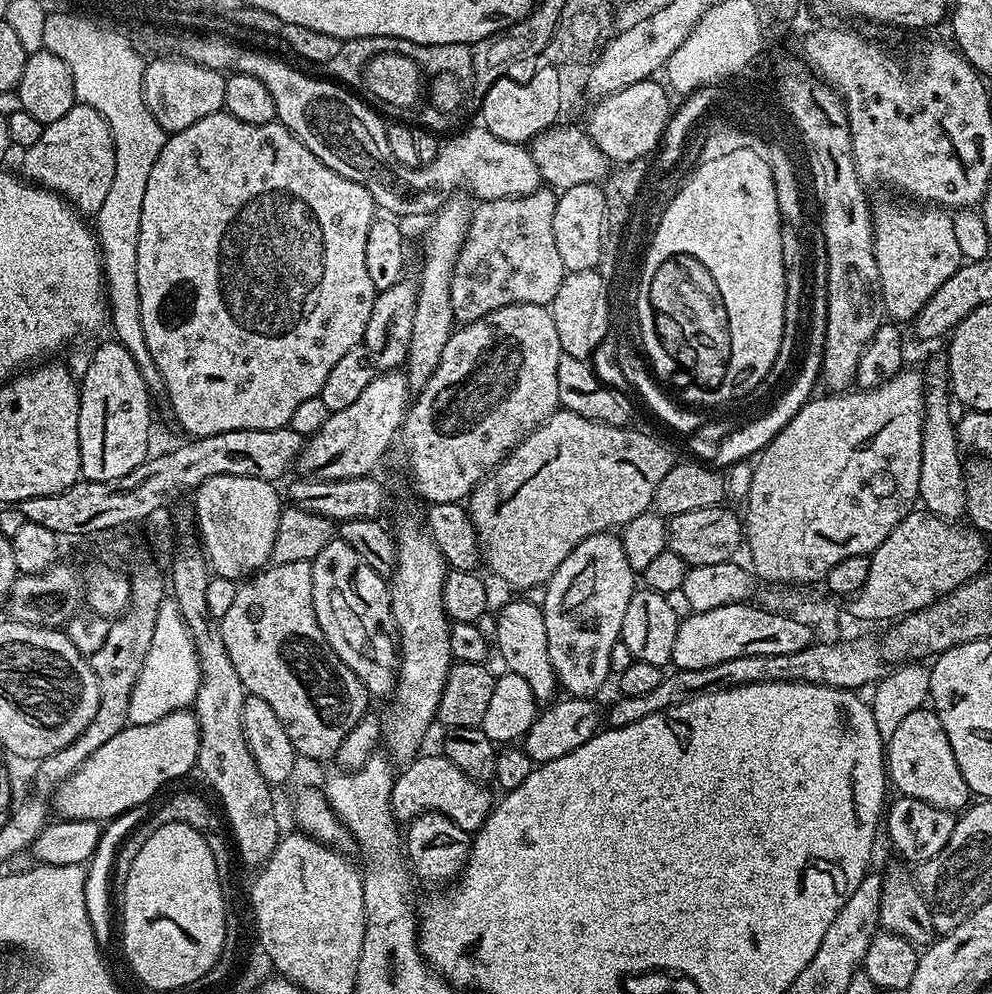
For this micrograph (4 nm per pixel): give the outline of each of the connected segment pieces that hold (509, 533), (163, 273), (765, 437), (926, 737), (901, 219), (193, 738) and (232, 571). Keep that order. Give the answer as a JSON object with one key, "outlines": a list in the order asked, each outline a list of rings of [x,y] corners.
{"outlines":[[[[557,410],[553,412],[551,418],[545,420],[543,424],[539,424],[529,436],[525,436],[524,440],[515,450],[510,453],[507,460],[504,460],[494,471],[480,483],[472,495],[466,501],[466,511],[468,519],[476,528],[476,536],[480,539],[480,550],[482,553],[483,563],[488,563],[488,568],[500,580],[505,580],[512,588],[521,588],[527,590],[529,588],[538,588],[547,584],[548,580],[558,570],[565,561],[566,556],[580,542],[591,535],[607,533],[609,530],[619,529],[621,526],[628,524],[630,518],[638,518],[638,514],[649,511],[652,508],[652,499],[654,498],[654,490],[658,490],[658,482],[662,482],[662,478],[666,478],[666,470],[624,470],[624,454],[610,454],[610,425],[603,424],[597,420],[587,420],[573,412]]],[[[223,110],[202,118],[202,122],[194,122],[181,132],[173,132],[167,137],[162,146],[162,154],[158,154],[154,166],[150,169],[150,179],[146,181],[146,194],[142,197],[142,226],[138,230],[138,238],[134,242],[136,250],[136,269],[138,270],[138,302],[140,303],[140,317],[142,318],[142,330],[146,334],[146,346],[150,346],[152,363],[158,366],[158,370],[164,378],[166,397],[172,403],[172,412],[176,420],[188,431],[189,437],[209,436],[210,434],[222,434],[226,430],[274,430],[282,428],[290,422],[290,414],[294,414],[300,403],[306,402],[306,398],[314,398],[320,395],[322,382],[326,382],[326,374],[330,374],[332,367],[338,363],[338,358],[346,354],[346,350],[354,350],[354,346],[362,343],[366,334],[366,322],[370,322],[370,310],[374,306],[376,287],[370,282],[370,274],[366,271],[366,234],[370,234],[370,226],[377,219],[378,209],[370,190],[366,186],[358,186],[358,182],[350,182],[350,178],[342,178],[330,166],[326,166],[306,146],[279,122],[270,124],[247,124],[238,118],[234,118]]],[[[822,254],[817,255],[810,264],[810,309],[812,313],[807,313],[806,328],[808,324],[808,340],[804,352],[804,360],[800,372],[789,386],[788,390],[779,398],[778,402],[764,415],[754,419],[752,422],[734,428],[720,444],[718,452],[714,458],[713,465],[717,469],[725,469],[735,464],[743,463],[762,452],[766,445],[776,437],[787,422],[798,414],[798,410],[811,400],[815,393],[815,386],[821,379],[820,367],[824,357],[824,343],[826,342],[826,310],[828,309],[828,299],[826,298],[826,262]]],[[[928,706],[914,710],[914,714],[906,714],[906,718],[902,718],[902,723],[898,725],[898,730],[894,730],[894,734],[886,741],[886,775],[890,781],[891,787],[902,796],[910,798],[918,798],[918,802],[930,802],[930,806],[938,806],[944,808],[953,814],[959,813],[961,810],[969,807],[970,793],[966,786],[966,778],[962,778],[962,770],[958,770],[958,758],[954,758],[954,750],[950,750],[950,738],[946,738],[946,730],[942,730],[942,722],[938,718],[938,714]]],[[[880,204],[871,209],[872,246],[878,274],[882,308],[893,321],[911,322],[926,306],[926,302],[958,270],[962,263],[960,240],[947,211],[939,206],[912,206]]],[[[195,711],[171,712],[166,718],[158,718],[158,722],[149,724],[129,724],[110,742],[98,746],[82,766],[74,774],[55,785],[56,797],[50,800],[51,807],[57,817],[66,820],[99,820],[107,822],[115,820],[124,812],[132,808],[147,805],[147,800],[159,790],[163,784],[184,776],[188,771],[196,768],[198,746],[200,745],[200,723],[196,720]]],[[[215,475],[195,489],[194,520],[211,571],[241,581],[261,571],[271,559],[282,503],[269,480]]]]}

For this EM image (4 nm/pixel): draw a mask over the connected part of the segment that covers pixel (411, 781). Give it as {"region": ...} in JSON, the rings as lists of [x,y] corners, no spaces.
{"region":[[[443,754],[436,756],[417,755],[416,759],[407,761],[407,764],[392,781],[392,814],[397,821],[407,822],[423,812],[440,812],[450,818],[462,830],[469,834],[480,831],[486,822],[488,813],[494,807],[494,799],[487,792],[485,785],[479,780],[471,780],[454,762],[450,762]]]}

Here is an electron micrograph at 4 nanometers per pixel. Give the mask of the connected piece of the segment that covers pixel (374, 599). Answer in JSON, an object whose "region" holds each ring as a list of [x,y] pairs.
{"region":[[[339,538],[329,542],[310,563],[314,614],[318,618],[318,626],[322,626],[322,634],[326,634],[326,642],[330,642],[334,654],[338,654],[338,658],[342,658],[342,662],[346,662],[346,666],[354,670],[369,697],[391,697],[392,690],[396,687],[396,674],[400,671],[400,658],[396,623],[392,617],[392,593],[389,581],[374,570],[370,570],[370,566],[366,566],[366,561]]]}

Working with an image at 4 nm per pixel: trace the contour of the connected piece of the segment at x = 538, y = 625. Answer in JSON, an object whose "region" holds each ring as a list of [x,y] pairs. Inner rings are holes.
{"region":[[[521,598],[502,605],[495,615],[494,648],[495,651],[496,648],[500,651],[500,656],[504,659],[503,667],[518,674],[518,678],[524,679],[529,684],[530,690],[534,690],[534,698],[538,702],[551,701],[557,695],[555,692],[558,692],[558,683],[547,649],[546,622],[541,605],[527,598]]]}

